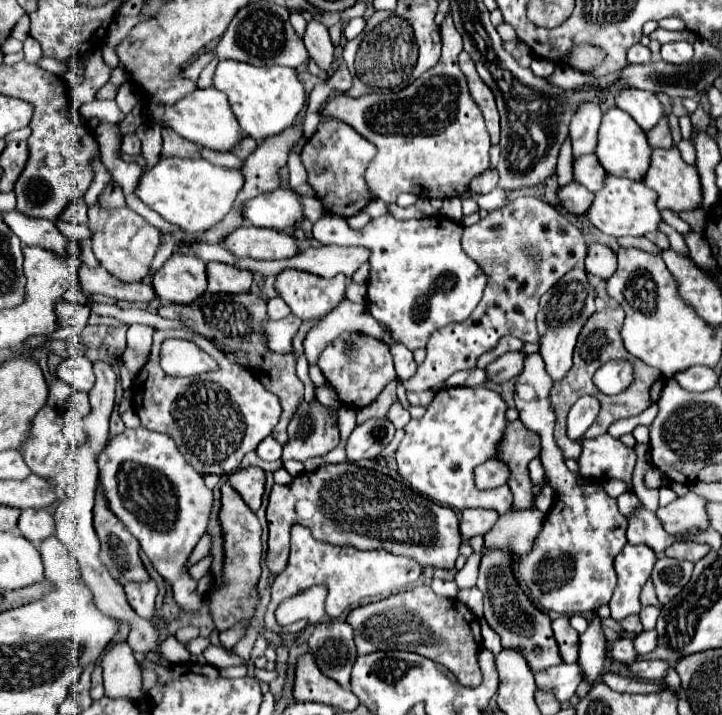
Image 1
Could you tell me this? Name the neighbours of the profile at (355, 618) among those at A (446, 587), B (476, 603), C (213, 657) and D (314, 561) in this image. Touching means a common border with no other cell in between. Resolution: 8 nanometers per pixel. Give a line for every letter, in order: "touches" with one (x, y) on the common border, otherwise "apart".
A: touches (438, 594)
B: touches (468, 608)
C: apart
D: touches (402, 591)

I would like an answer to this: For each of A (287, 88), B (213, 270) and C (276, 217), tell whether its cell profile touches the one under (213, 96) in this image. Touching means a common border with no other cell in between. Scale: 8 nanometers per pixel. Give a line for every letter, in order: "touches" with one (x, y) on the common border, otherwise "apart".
A: touches (229, 105)
B: apart
C: apart

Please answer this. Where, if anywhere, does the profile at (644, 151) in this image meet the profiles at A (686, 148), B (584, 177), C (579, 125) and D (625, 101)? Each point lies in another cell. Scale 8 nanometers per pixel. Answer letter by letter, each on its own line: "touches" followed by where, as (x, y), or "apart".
A: apart
B: touches (600, 163)
C: touches (597, 132)
D: touches (631, 117)

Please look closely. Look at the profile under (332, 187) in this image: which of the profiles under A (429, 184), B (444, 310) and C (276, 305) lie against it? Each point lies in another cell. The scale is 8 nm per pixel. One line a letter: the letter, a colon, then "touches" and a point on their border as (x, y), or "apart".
A: touches (366, 140)
B: touches (336, 216)
C: apart

